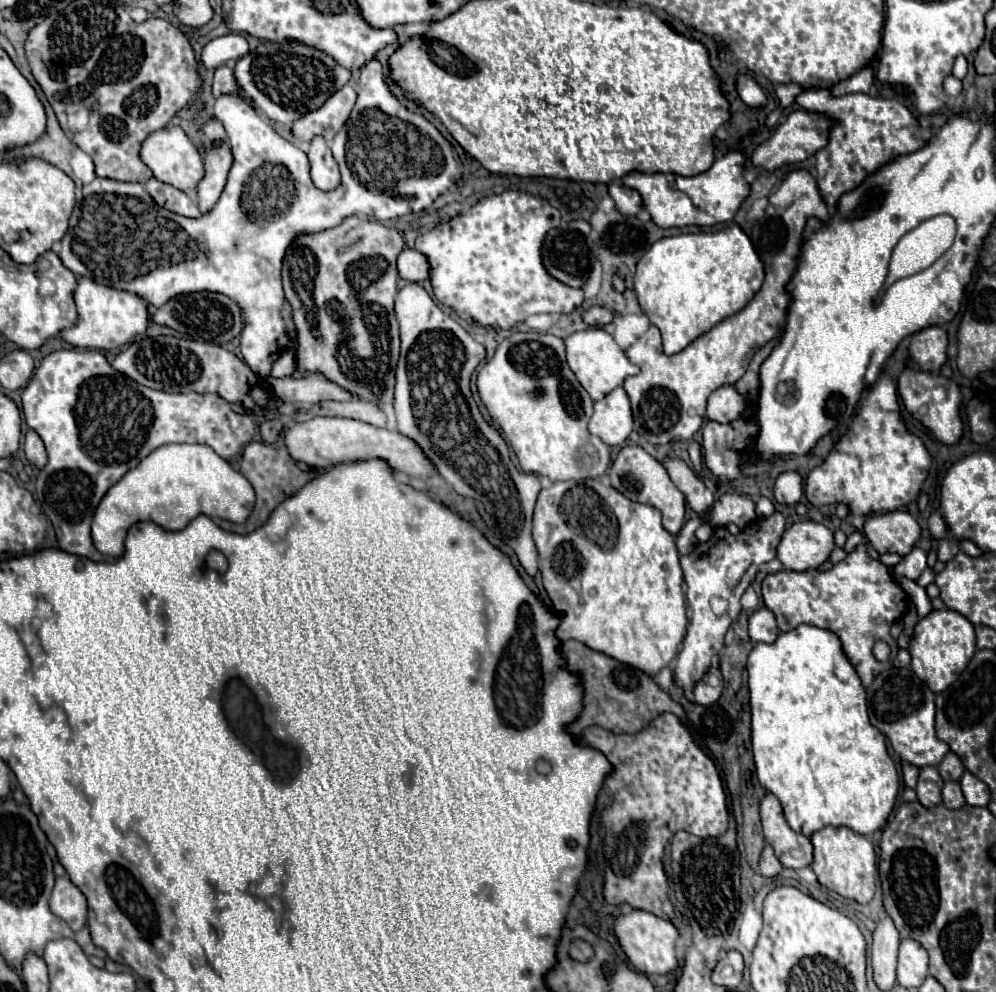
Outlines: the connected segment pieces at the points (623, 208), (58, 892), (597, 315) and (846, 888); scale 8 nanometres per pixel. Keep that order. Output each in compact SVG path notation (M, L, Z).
M621 182L609 184L609 194L611 194L611 198L615 200L615 206L617 206L617 210L619 210L621 214L631 214L631 216L635 216L635 214L643 208L641 196L639 196L635 190L631 190L631 188L627 188L625 184L621 184Z
M67 876L55 880L49 906L51 912L63 918L75 932L87 924L87 900L83 892Z
M593 306L589 310L583 312L583 320L589 324L589 326L597 326L597 328L603 328L605 324L609 324L613 320L613 312L609 312L607 308L601 308L601 306Z
M827 826L819 832L815 832L811 836L811 842L815 848L815 860L811 864L811 870L817 874L817 880L825 888L829 888L845 898L857 900L861 904L865 904L873 898L875 878L877 878L877 856L875 856L873 844L865 836L855 834L847 826L839 826L839 828Z

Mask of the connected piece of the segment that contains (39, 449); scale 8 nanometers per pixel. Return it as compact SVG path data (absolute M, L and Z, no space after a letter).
M27 430L25 434L25 456L31 464L35 464L37 468L43 468L47 464L47 452L43 446L43 440L39 438L39 434L35 434L35 430Z

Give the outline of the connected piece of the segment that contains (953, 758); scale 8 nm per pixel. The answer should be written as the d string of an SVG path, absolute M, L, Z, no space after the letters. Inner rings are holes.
M953 752L945 754L945 758L943 758L941 764L939 764L939 774L941 774L941 778L943 778L945 782L947 782L947 780L959 780L963 772L965 772L965 766L963 766L961 760L957 758L957 754L953 754Z

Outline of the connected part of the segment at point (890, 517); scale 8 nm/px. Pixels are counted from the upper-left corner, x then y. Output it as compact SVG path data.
M889 512L871 516L865 522L865 536L869 544L879 552L895 552L905 556L921 536L919 522L907 512Z

